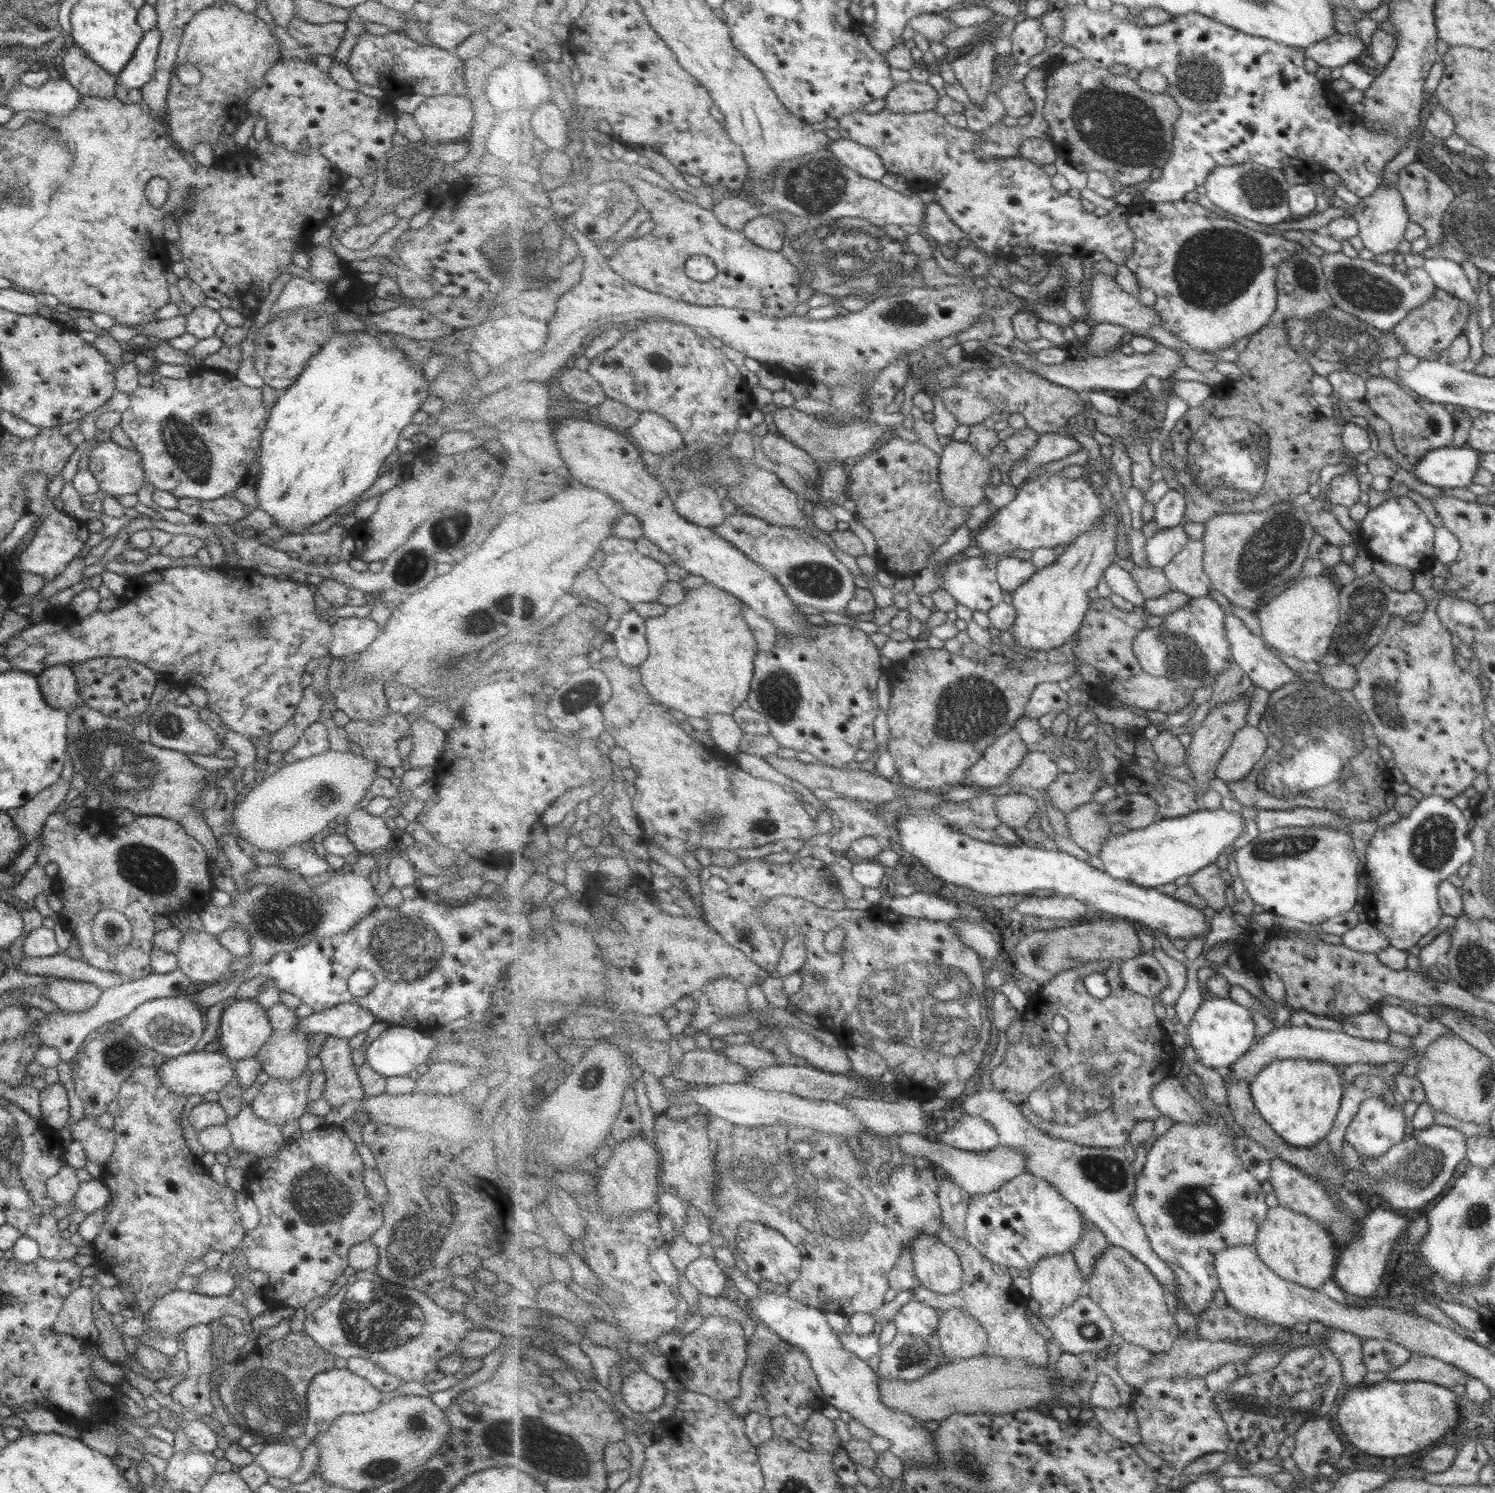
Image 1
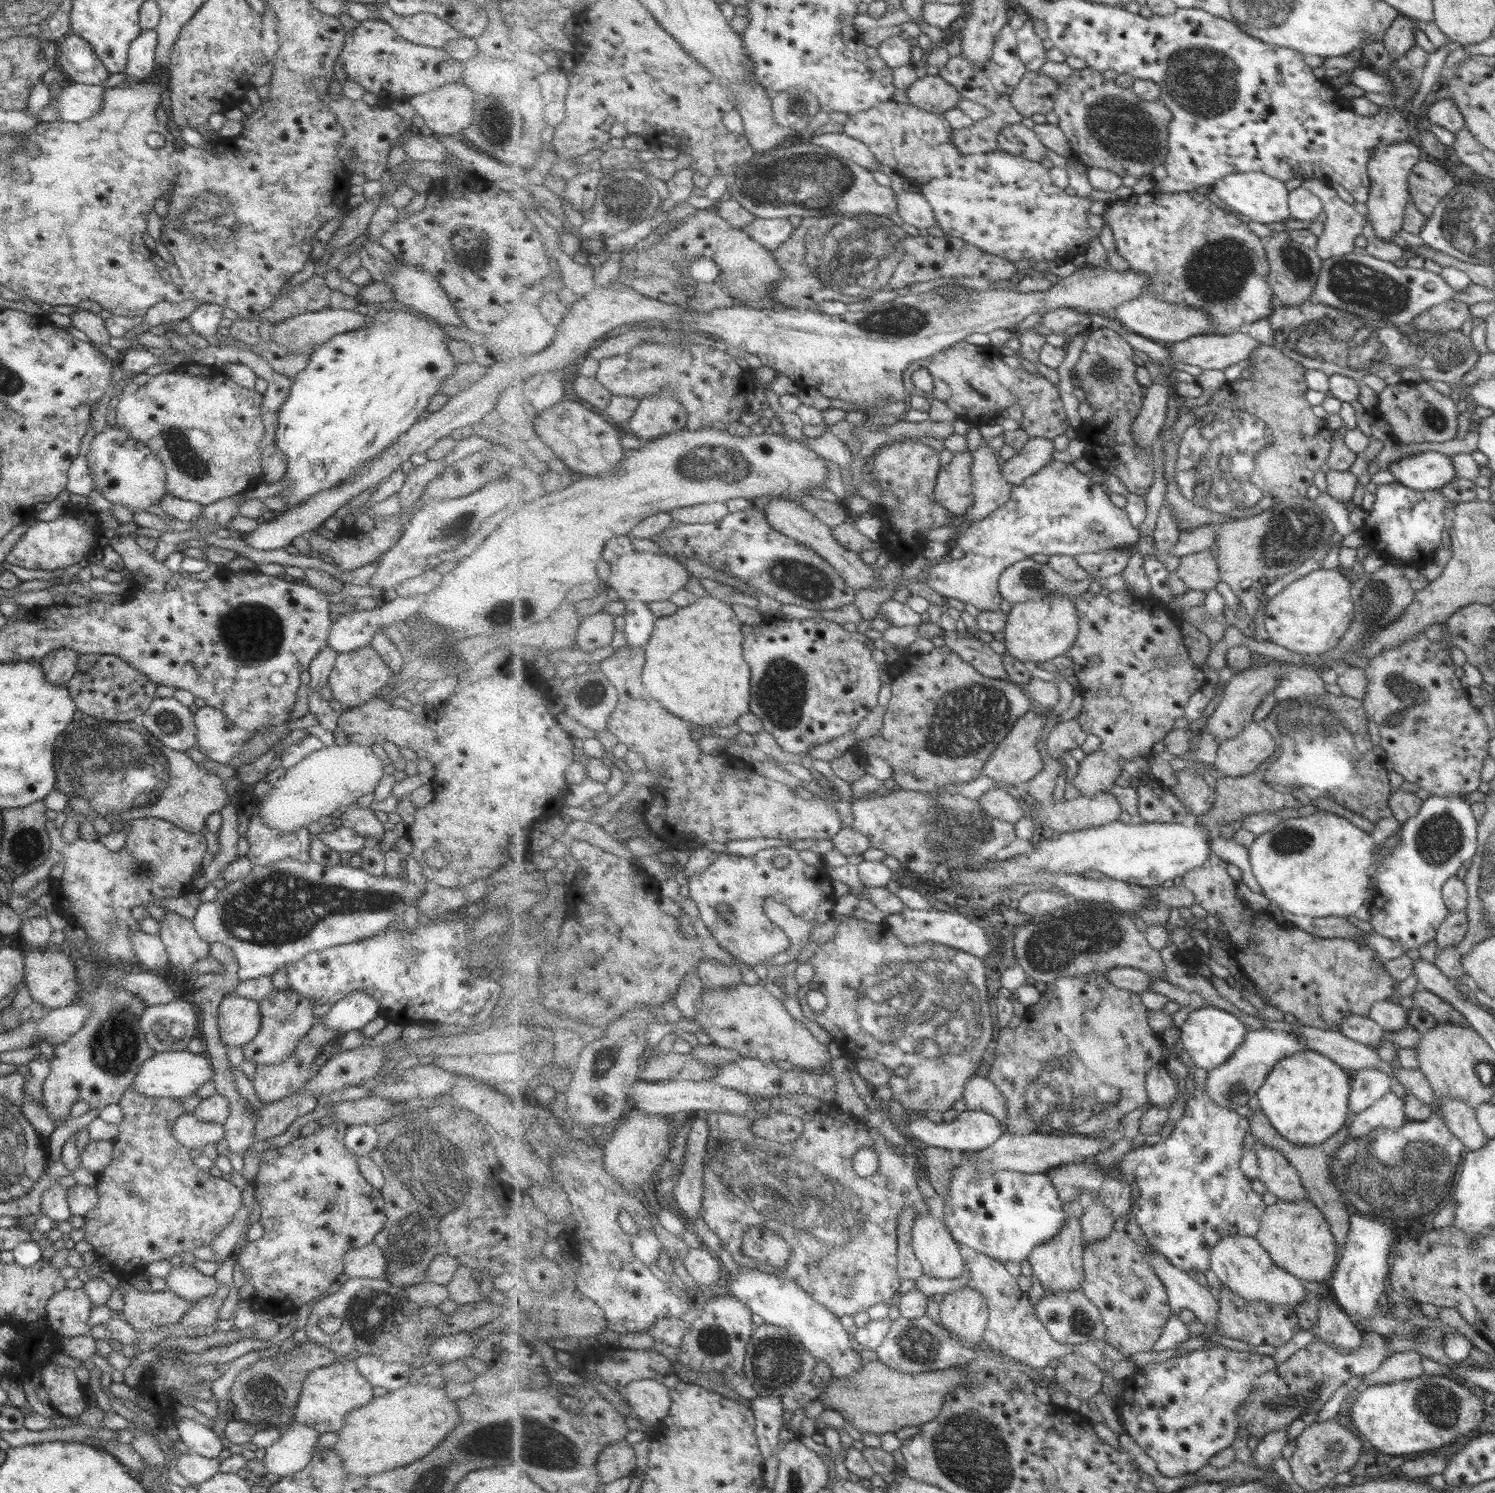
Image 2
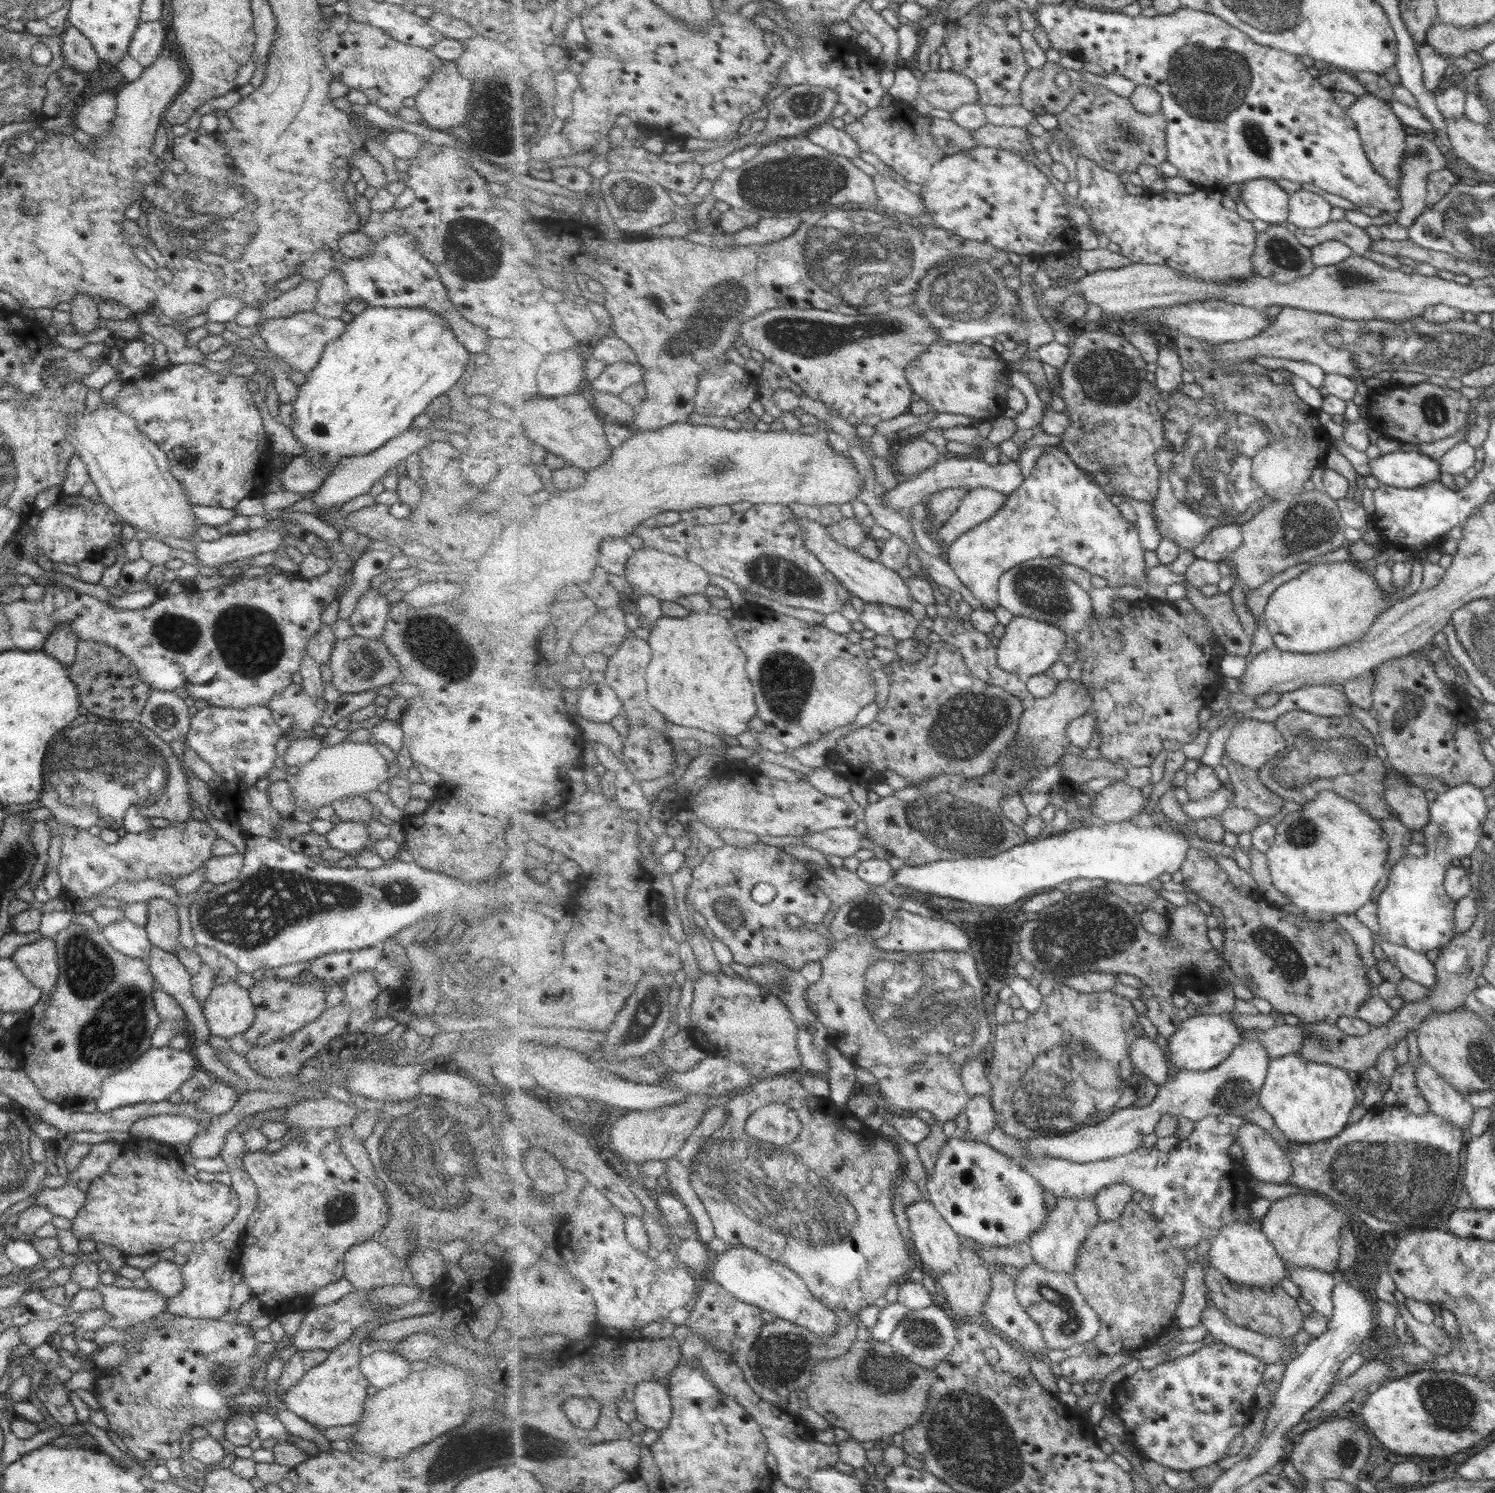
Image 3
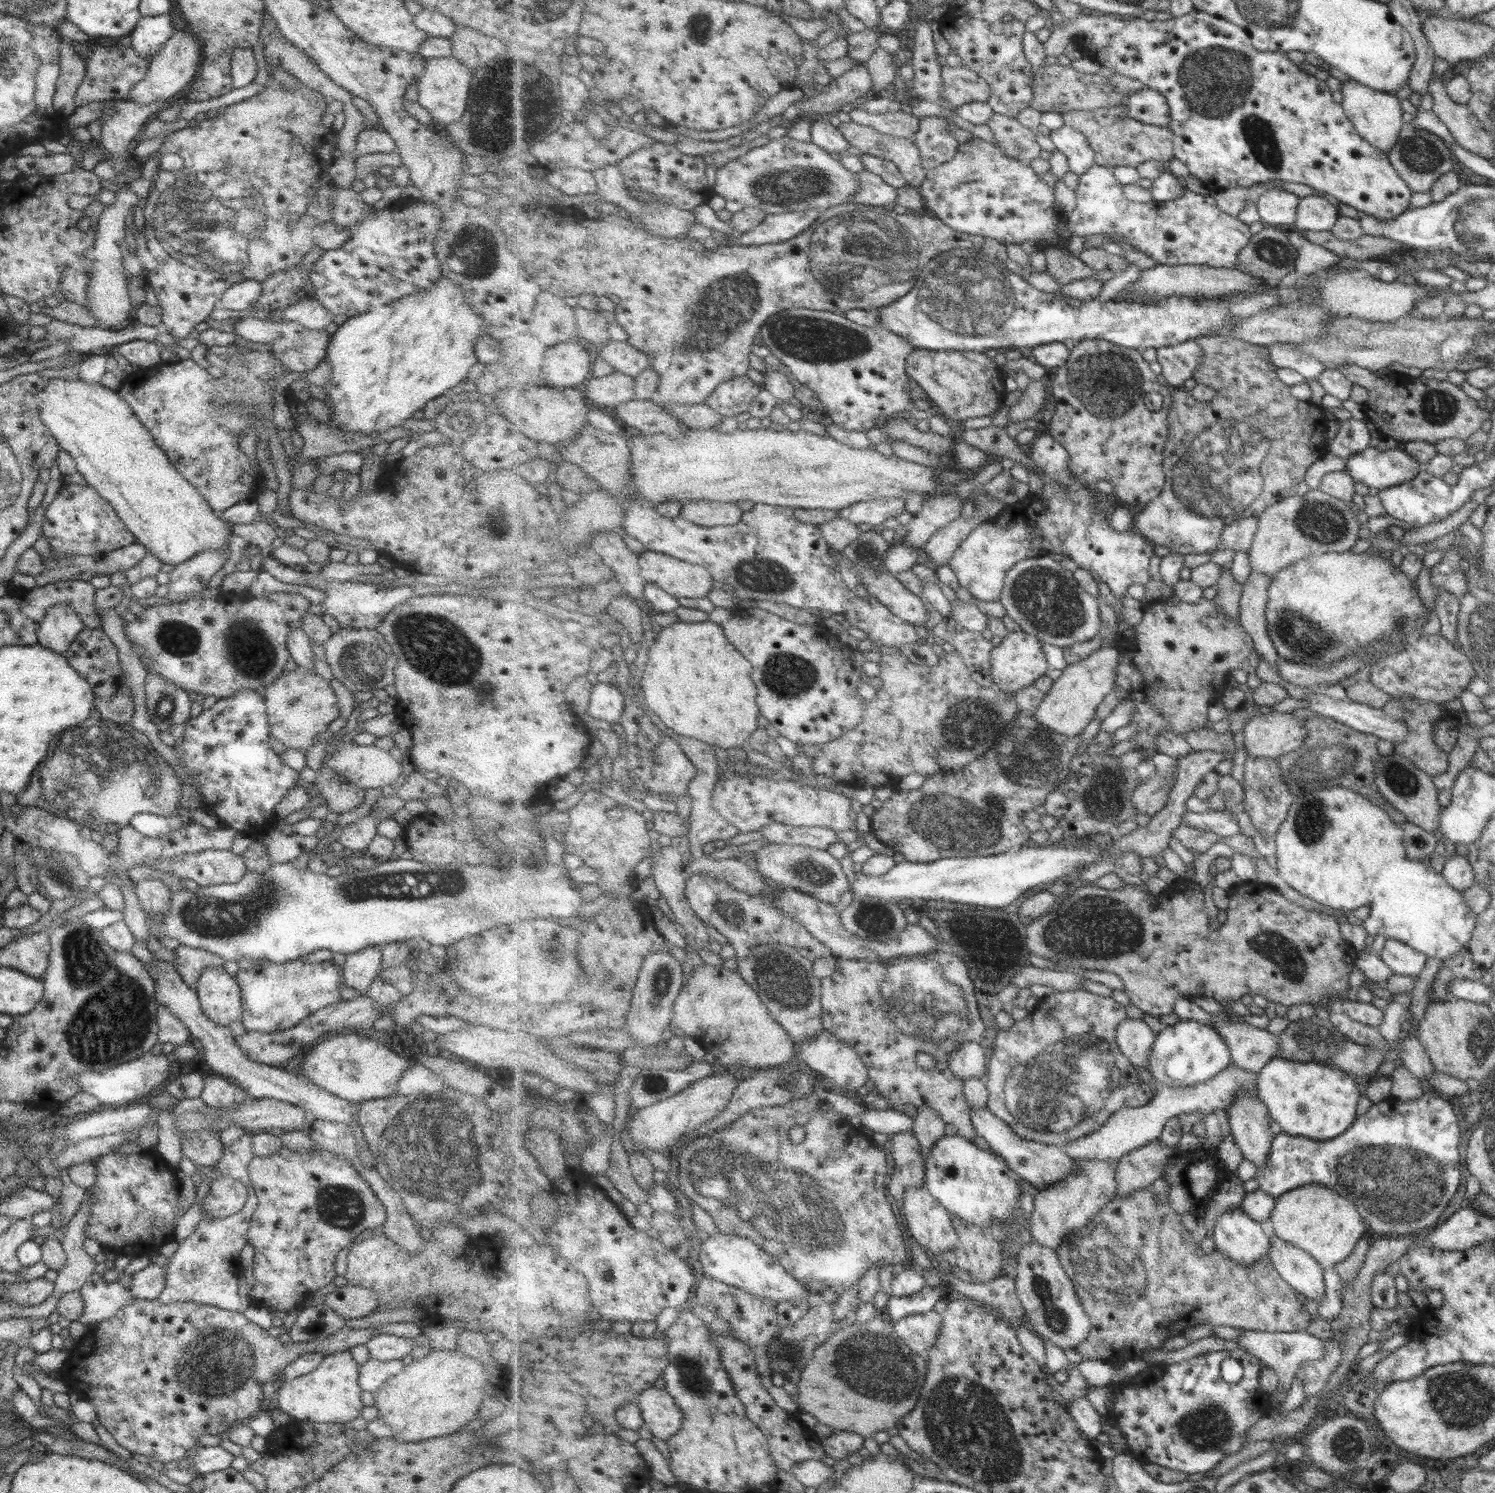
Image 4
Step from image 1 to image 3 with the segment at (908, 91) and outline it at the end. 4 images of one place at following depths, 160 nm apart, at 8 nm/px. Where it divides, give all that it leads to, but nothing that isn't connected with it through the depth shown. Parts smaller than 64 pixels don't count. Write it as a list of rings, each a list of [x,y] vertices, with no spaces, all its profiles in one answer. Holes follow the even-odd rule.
[[[938,70],[922,76],[921,97],[936,109],[954,114],[962,106],[980,103],[978,84],[958,72]]]

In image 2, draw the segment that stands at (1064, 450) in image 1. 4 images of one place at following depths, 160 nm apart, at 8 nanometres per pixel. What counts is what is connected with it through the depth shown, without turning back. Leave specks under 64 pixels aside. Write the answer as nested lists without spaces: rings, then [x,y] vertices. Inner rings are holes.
[[[1031,437],[1022,452],[1012,457],[1003,466],[1008,482],[1022,486],[1027,478],[1038,474],[1046,465],[1054,461],[1056,444],[1053,439]]]

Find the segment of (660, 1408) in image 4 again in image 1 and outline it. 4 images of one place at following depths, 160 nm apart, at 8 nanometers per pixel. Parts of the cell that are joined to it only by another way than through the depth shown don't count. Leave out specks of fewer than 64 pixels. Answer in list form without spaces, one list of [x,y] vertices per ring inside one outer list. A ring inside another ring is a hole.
[[[646,1370],[624,1378],[621,1392],[629,1407],[640,1413],[654,1412],[666,1404],[666,1386]]]

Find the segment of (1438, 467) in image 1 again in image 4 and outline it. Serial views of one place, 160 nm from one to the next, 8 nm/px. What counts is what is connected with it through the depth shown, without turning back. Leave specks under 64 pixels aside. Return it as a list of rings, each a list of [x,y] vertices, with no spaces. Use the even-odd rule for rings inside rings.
[[[1368,447],[1345,461],[1345,470],[1369,488],[1385,489],[1411,481],[1422,470],[1419,462],[1402,449]]]

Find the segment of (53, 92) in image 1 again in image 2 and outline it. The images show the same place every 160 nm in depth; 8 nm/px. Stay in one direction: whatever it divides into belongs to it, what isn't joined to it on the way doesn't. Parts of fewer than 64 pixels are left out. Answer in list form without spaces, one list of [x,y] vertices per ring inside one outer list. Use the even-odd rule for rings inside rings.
[[[69,82],[56,100],[50,98],[50,104],[40,112],[41,121],[54,121],[60,114],[60,121],[78,123],[88,120],[100,112],[103,86],[90,86],[76,82]]]

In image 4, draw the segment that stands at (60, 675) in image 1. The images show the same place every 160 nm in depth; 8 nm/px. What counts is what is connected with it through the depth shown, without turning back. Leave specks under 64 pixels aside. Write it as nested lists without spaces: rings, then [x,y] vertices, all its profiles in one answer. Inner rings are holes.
[[[58,603],[48,608],[37,630],[37,640],[43,648],[63,655],[84,627],[72,606]]]

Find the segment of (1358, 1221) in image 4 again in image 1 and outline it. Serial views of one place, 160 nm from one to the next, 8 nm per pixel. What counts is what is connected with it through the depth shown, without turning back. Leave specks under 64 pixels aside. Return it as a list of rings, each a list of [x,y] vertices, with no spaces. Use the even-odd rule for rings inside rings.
[[[1279,1204],[1272,1207],[1268,1213],[1268,1220],[1260,1227],[1254,1246],[1259,1250],[1264,1262],[1282,1278],[1309,1289],[1322,1291],[1326,1280],[1332,1278],[1336,1262],[1332,1238],[1328,1233],[1325,1227],[1318,1224],[1318,1221],[1310,1220],[1308,1215]]]

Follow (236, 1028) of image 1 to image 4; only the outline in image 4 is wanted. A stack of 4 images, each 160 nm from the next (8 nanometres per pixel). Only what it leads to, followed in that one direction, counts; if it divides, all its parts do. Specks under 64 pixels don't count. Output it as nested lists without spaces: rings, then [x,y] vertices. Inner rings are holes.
[[[223,967],[203,968],[195,986],[202,1014],[216,1025],[242,1022],[241,988]]]

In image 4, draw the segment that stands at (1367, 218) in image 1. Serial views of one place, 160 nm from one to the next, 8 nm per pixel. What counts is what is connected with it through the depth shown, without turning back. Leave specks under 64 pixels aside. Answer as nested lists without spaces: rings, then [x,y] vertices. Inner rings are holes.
[[[1354,80],[1342,82],[1339,91],[1344,97],[1344,100],[1342,100],[1344,110],[1347,111],[1347,115],[1355,125],[1355,129],[1369,143],[1372,143],[1372,146],[1375,146],[1383,153],[1388,153],[1390,148],[1398,142],[1400,131],[1407,127],[1402,122],[1403,110],[1401,109],[1399,100],[1388,93],[1380,93],[1364,87],[1364,84],[1360,84]]]

